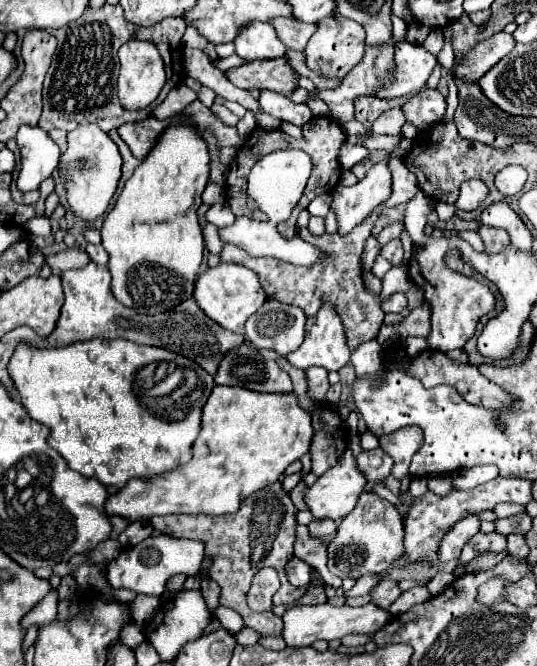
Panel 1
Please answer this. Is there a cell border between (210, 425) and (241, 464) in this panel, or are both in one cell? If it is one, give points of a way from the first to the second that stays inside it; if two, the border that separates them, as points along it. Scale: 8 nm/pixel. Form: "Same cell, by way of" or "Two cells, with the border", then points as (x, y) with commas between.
Same cell, by way of (223, 432)

